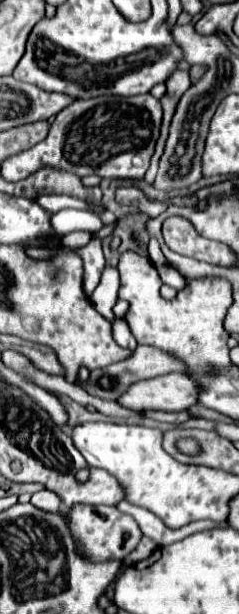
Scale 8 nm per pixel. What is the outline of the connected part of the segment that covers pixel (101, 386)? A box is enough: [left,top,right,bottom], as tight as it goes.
[76,346,186,400]

